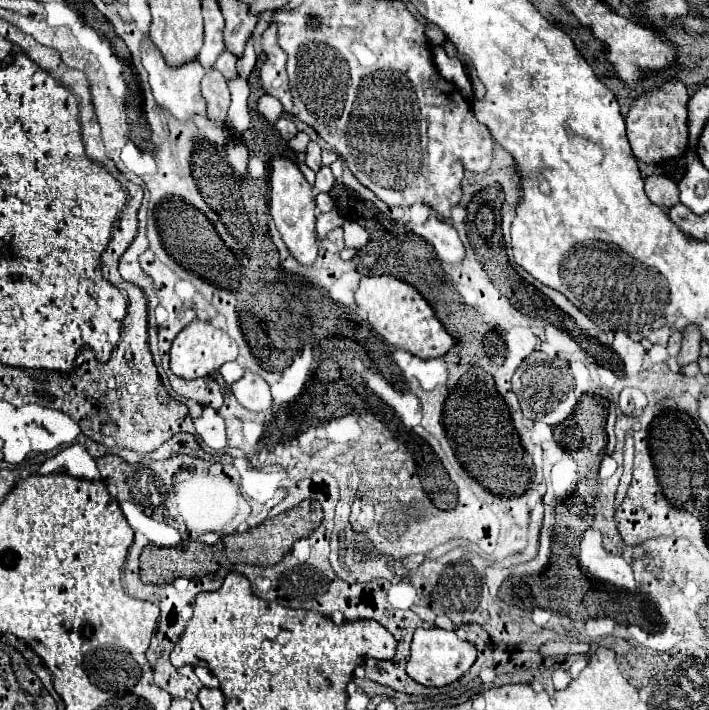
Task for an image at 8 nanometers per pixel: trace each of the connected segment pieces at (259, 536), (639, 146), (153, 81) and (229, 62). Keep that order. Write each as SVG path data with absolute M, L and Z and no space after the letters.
M306 499L296 507L260 523L254 529L226 535L216 545L206 545L200 541L182 541L176 547L146 545L140 555L140 579L144 583L172 583L176 577L204 577L208 573L214 573L220 567L234 565L234 563L268 567L272 563L278 563L292 549L294 541L310 535L310 531L314 531L322 523L322 517L324 517L324 511L320 503L314 499Z
M668 81L660 89L654 89L634 101L628 117L626 131L632 151L638 161L646 165L662 165L666 161L680 159L688 147L688 91L680 81Z
M148 43L148 49L142 49L142 65L150 75L150 87L152 87L154 99L160 107L168 109L178 119L192 119L196 113L206 115L206 101L200 95L200 81L202 81L206 69L196 59L188 61L180 67L168 67L168 63L164 63L164 57L156 49L156 45Z
M224 51L224 53L218 57L218 61L214 63L214 69L218 69L226 79L236 77L236 75L238 75L238 73L236 73L236 55Z

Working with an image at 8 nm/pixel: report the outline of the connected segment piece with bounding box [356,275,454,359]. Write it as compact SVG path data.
M378 275L378 277L372 277L372 283L370 283L370 279L362 281L360 289L356 293L356 299L360 299L360 309L364 309L368 313L368 321L388 343L398 345L420 359L442 357L454 345L450 333L438 321L436 313L426 303L426 299L412 285L408 285L396 277Z

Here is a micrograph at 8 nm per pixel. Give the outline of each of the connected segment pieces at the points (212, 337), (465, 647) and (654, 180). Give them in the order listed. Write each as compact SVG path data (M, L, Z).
M194 319L192 323L188 323L188 327L184 327L176 339L172 341L172 349L170 349L170 369L174 375L184 377L184 379L194 379L194 377L206 377L212 375L214 371L218 371L224 363L228 361L236 361L238 357L238 345L236 341L216 329L212 323L208 321L200 321Z
M416 629L412 645L410 645L410 659L406 663L406 673L420 685L434 685L434 687L442 687L448 685L456 679L460 679L476 661L478 649L474 643L460 639L454 631L446 631L446 629Z
M650 175L650 177L646 177L644 189L646 189L648 199L652 203L656 203L658 207L662 207L664 211L678 203L678 185L674 181L670 181L668 177Z

